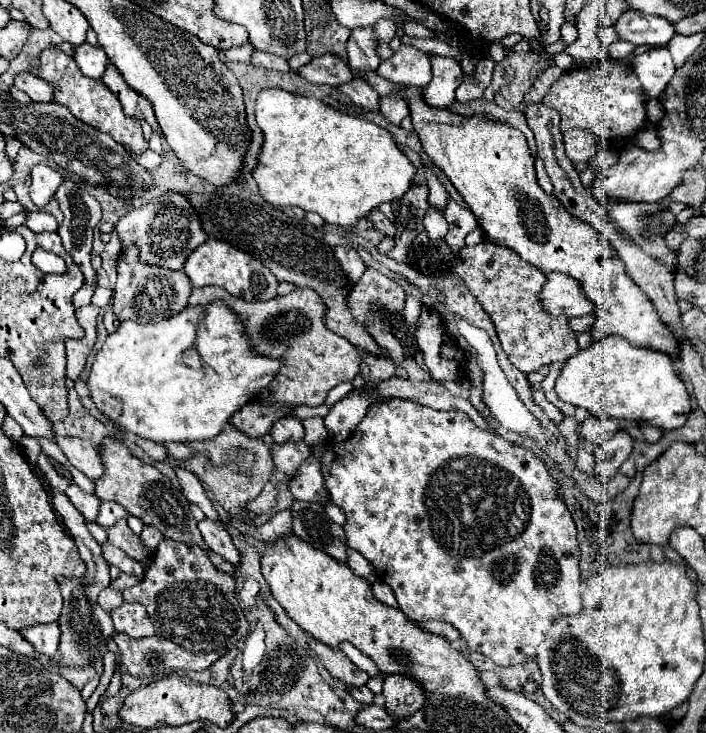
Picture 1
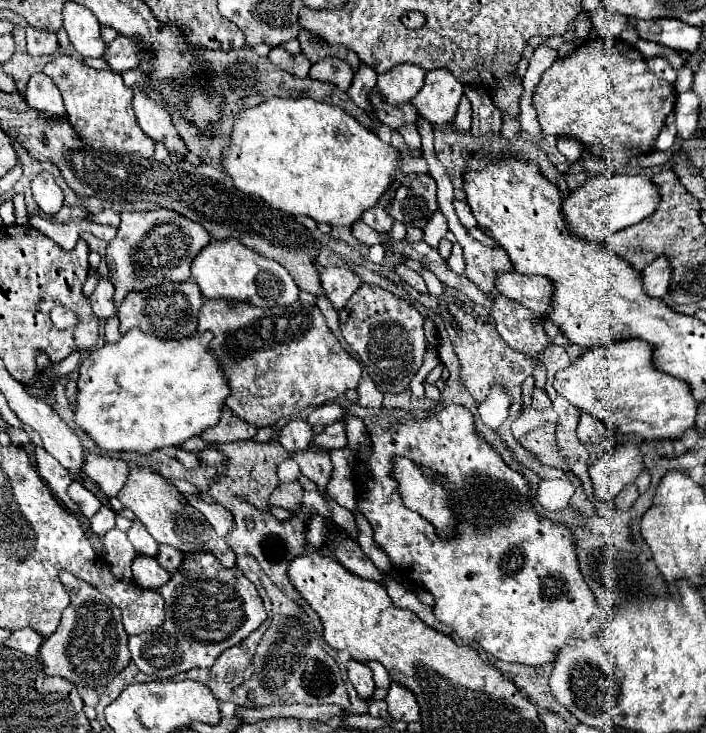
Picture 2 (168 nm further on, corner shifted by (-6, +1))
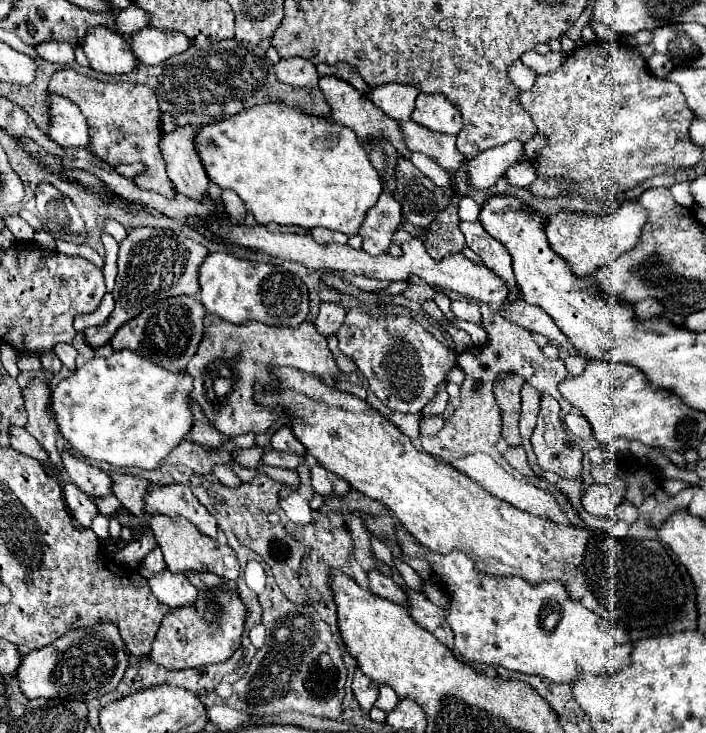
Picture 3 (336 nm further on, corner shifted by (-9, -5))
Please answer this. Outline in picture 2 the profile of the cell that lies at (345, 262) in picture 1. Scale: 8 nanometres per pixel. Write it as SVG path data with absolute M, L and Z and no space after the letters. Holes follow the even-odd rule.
M329 266L319 272L321 284L327 292L329 302L335 308L343 308L351 294L361 286L361 278L349 266Z

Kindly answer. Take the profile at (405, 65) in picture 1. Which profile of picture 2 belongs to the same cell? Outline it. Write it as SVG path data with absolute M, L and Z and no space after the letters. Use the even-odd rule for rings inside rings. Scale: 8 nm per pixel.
M399 64L391 72L379 74L377 86L389 104L409 102L425 84L425 74L427 72L415 64Z

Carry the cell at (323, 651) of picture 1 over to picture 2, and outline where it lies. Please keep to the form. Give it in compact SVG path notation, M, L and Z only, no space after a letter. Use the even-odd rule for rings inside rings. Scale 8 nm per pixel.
M349 660L347 664L347 678L349 682L355 686L357 694L363 698L363 700L369 700L375 692L375 682L373 682L373 676L371 676L371 670L369 666L363 662L357 662L357 660Z

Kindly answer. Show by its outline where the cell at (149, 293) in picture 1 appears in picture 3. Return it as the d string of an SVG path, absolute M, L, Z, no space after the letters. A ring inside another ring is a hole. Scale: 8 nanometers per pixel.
M192 296L166 298L162 302L152 304L152 308L146 308L134 320L126 322L110 338L110 346L114 352L118 352L118 350L138 352L142 358L146 358L170 372L184 372L184 368L188 366L190 358L196 354L196 348L202 340L204 316L206 316L206 308Z

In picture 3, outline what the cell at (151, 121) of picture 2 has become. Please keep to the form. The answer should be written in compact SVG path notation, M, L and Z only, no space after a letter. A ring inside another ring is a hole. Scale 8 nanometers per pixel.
M184 126L172 134L164 134L160 146L168 178L174 182L176 190L200 202L208 194L210 180L196 156L196 148L192 148L192 132L196 132L194 126Z

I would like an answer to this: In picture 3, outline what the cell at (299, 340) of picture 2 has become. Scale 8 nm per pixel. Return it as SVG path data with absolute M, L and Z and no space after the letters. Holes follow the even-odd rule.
M216 318L204 334L204 340L198 346L196 356L190 360L184 370L194 380L194 388L190 392L192 400L202 406L204 416L210 424L224 436L236 438L240 434L258 434L266 432L272 422L286 418L280 408L264 408L252 400L252 384L256 380L266 384L278 384L270 378L270 368L274 366L292 366L324 380L332 380L338 376L338 368L334 356L328 350L326 338L320 336L312 322L300 324L300 328L272 328L260 322L252 324L228 324Z

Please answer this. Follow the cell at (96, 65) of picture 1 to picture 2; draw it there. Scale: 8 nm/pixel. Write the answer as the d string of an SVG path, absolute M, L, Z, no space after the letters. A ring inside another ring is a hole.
M117 36L103 54L103 60L107 62L107 66L115 72L115 74L123 74L131 68L145 68L149 54L145 54L137 42L133 42L133 38L121 38Z

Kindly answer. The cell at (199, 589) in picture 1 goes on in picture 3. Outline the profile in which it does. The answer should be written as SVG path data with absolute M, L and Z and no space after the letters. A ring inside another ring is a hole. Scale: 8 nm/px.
M236 590L220 592L220 596L204 596L204 592L200 592L200 604L196 604L196 608L174 608L164 616L152 640L150 660L162 664L168 670L202 668L224 662L240 646L244 620L246 606L242 604Z

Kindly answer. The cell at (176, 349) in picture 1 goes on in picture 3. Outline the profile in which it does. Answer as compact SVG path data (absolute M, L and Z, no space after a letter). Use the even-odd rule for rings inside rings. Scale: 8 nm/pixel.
M120 350L110 358L92 358L60 380L50 392L50 414L76 454L114 466L154 470L192 428L190 390L190 376L172 374L132 350Z

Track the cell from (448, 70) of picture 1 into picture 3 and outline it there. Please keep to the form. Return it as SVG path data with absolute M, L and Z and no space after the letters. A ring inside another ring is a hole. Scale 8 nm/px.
M418 94L416 108L412 112L412 120L428 130L440 134L458 134L462 130L460 112L456 112L454 104L448 104L444 96L428 96Z

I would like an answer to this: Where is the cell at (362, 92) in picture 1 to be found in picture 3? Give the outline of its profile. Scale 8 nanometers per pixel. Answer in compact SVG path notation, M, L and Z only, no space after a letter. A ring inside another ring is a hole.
M412 120L398 124L402 126L406 146L412 152L426 154L428 158L436 160L436 164L440 164L440 168L444 168L450 176L456 176L458 168L464 162L464 156L460 156L456 148L456 136L440 136L436 132L428 132L428 128L412 124Z

